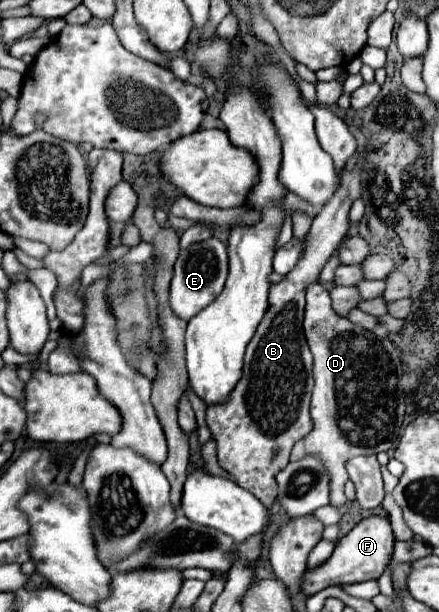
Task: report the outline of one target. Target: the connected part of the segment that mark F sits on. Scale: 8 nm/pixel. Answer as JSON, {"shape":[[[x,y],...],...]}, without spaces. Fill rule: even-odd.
{"shape":[[[378,516],[364,518],[344,538],[338,540],[332,556],[324,564],[320,564],[316,568],[308,568],[304,572],[304,576],[300,580],[300,592],[306,596],[312,596],[328,586],[346,586],[346,584],[376,580],[382,576],[384,568],[390,562],[392,546],[394,546],[394,536],[392,536],[388,518],[378,518]]]}

